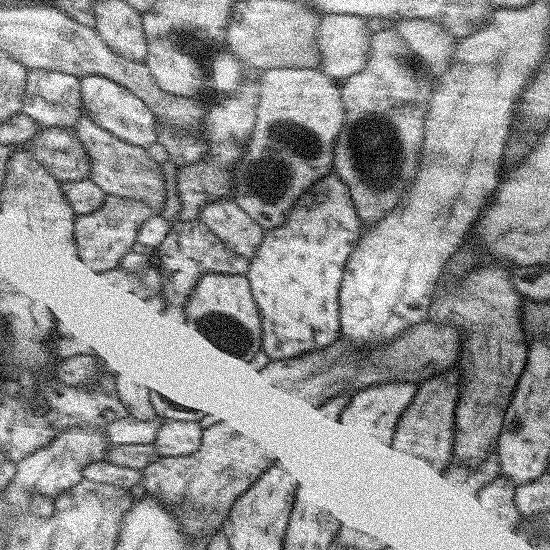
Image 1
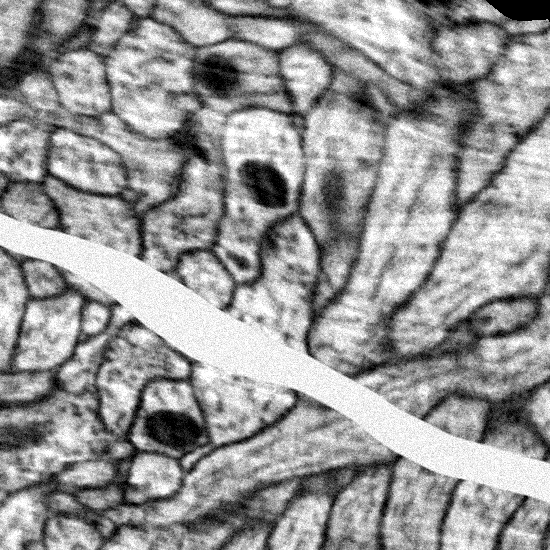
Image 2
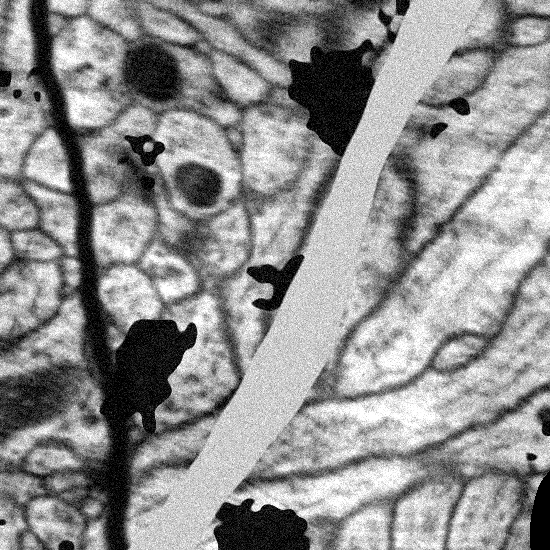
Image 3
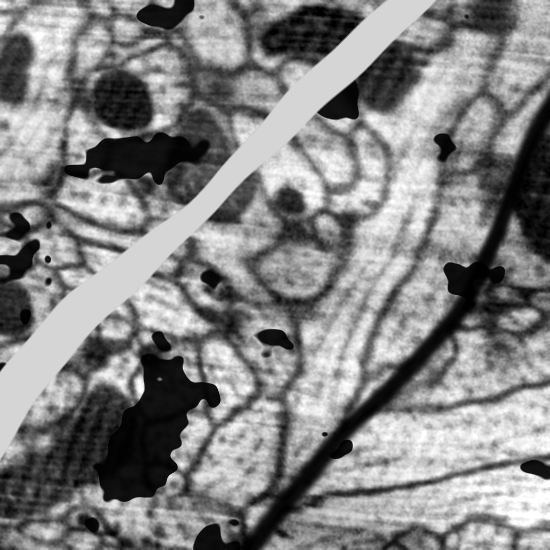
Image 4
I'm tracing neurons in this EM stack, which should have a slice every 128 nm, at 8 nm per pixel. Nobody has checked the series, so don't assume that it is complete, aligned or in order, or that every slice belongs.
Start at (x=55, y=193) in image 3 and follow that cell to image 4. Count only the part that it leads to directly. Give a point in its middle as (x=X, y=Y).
(x=161, y=304)

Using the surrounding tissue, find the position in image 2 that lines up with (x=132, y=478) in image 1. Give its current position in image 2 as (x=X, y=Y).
(x=111, y=520)

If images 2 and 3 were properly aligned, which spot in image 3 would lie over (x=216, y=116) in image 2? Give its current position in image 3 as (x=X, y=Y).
(x=145, y=114)

